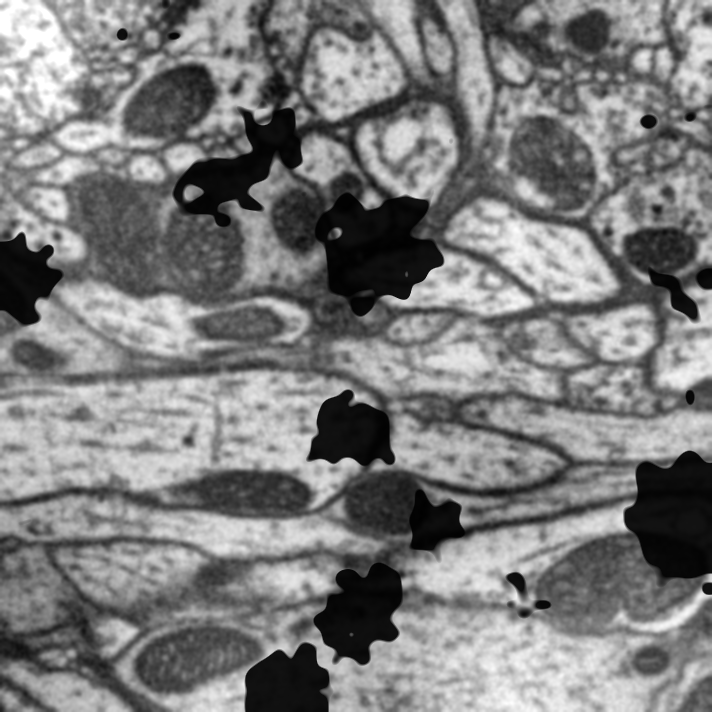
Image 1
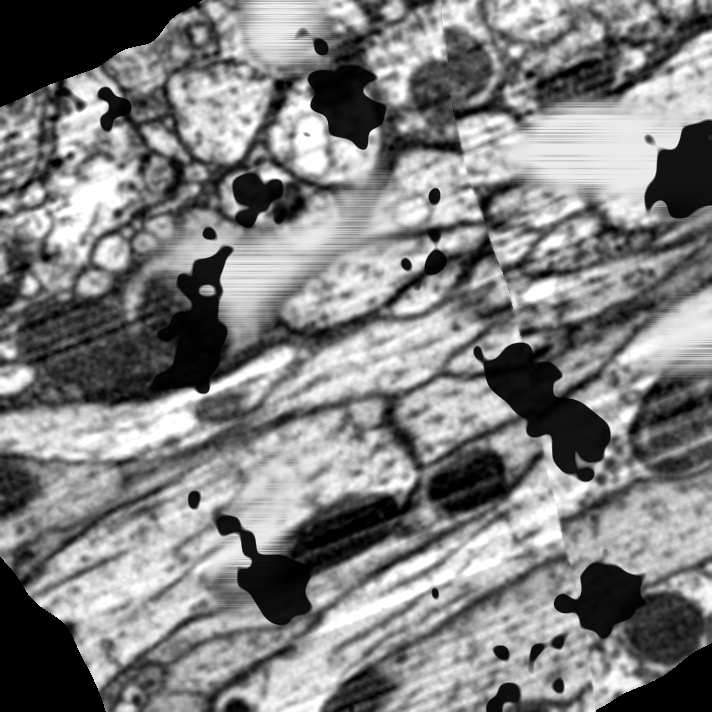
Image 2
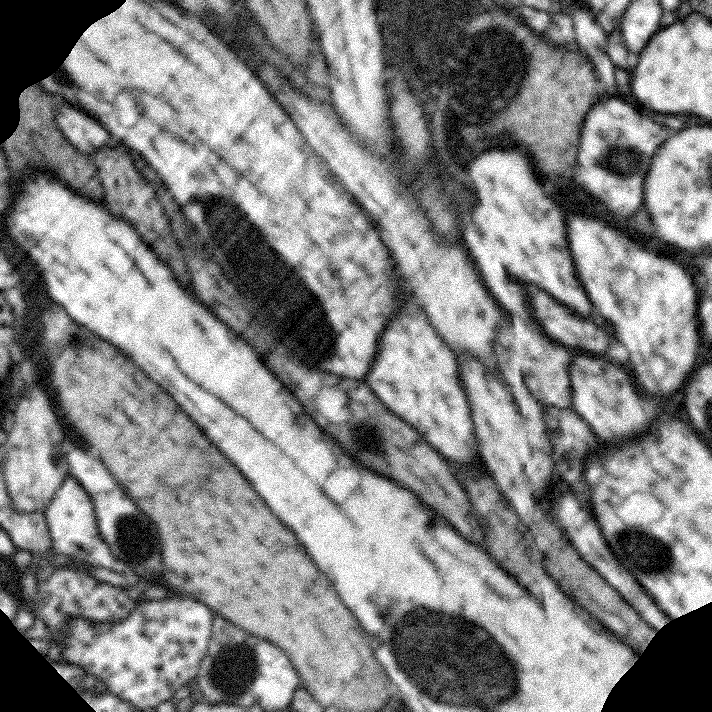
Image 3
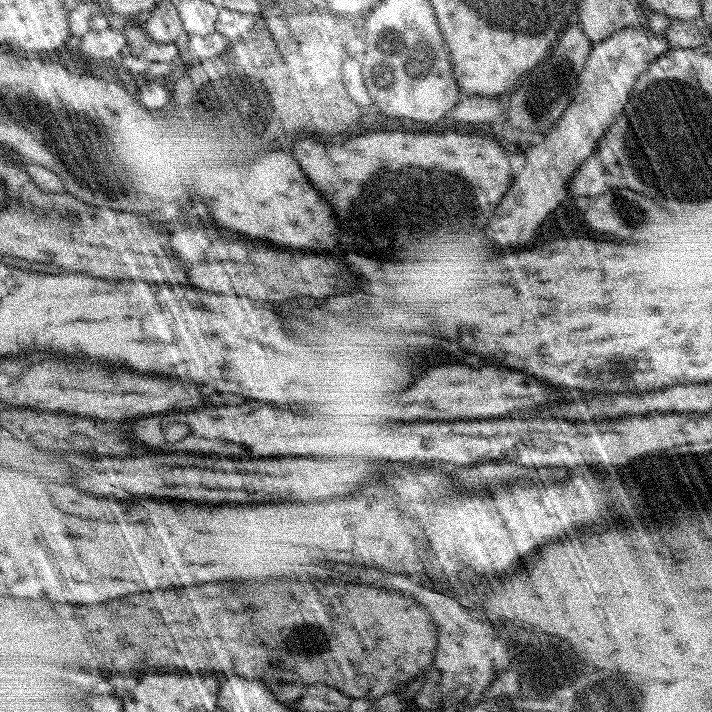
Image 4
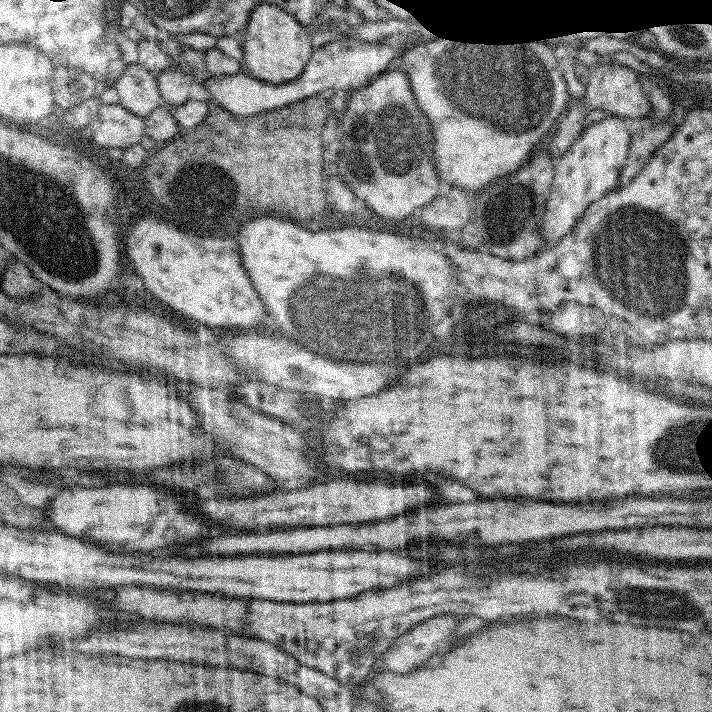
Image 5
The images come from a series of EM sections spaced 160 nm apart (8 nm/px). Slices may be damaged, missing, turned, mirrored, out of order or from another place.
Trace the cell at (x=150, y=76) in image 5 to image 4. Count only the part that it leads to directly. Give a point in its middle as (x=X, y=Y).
(x=164, y=25)

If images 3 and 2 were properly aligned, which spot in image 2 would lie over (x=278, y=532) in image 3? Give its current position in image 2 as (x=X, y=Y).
(x=539, y=589)

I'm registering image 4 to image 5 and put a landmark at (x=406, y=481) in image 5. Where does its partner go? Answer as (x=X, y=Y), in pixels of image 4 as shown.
(x=456, y=374)

